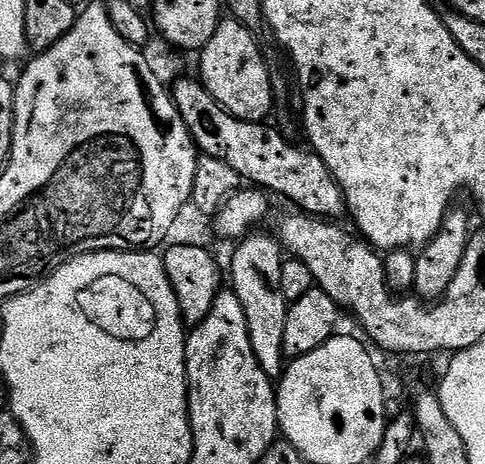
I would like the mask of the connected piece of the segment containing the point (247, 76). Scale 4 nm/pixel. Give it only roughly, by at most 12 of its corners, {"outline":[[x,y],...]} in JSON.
{"outline":[[231,17],[199,52],[198,78],[234,117],[273,114],[257,36]]}

